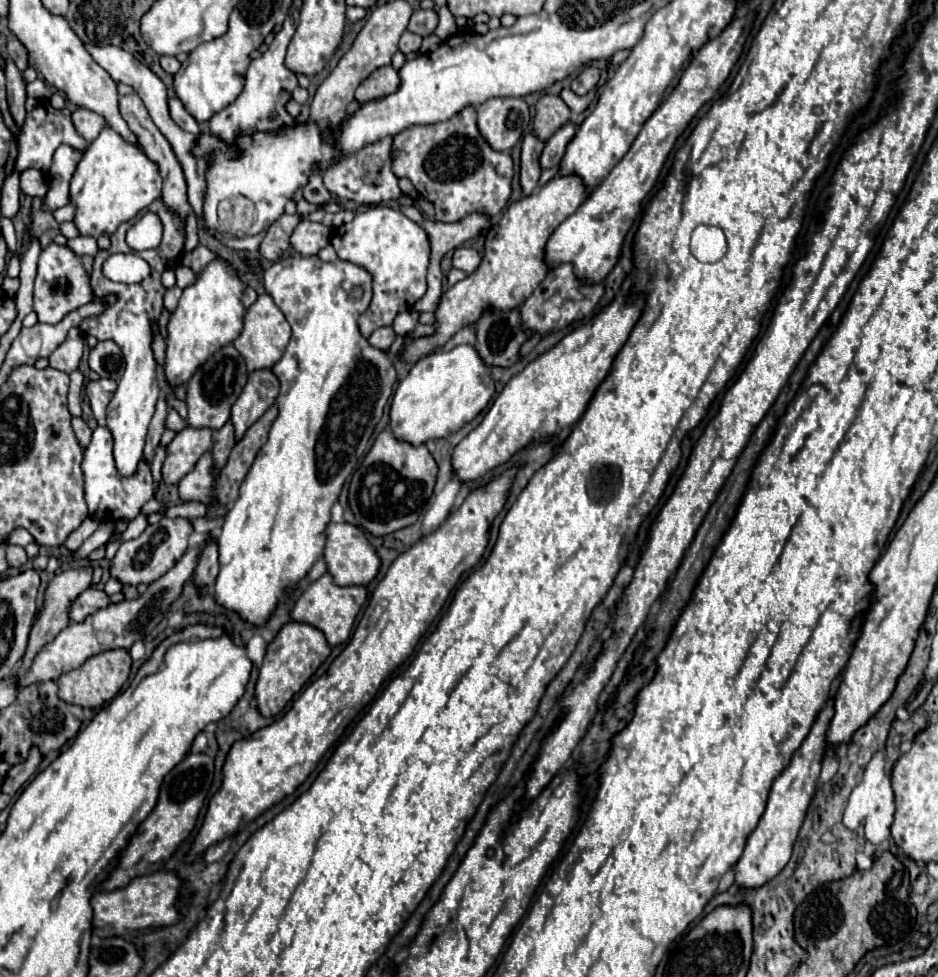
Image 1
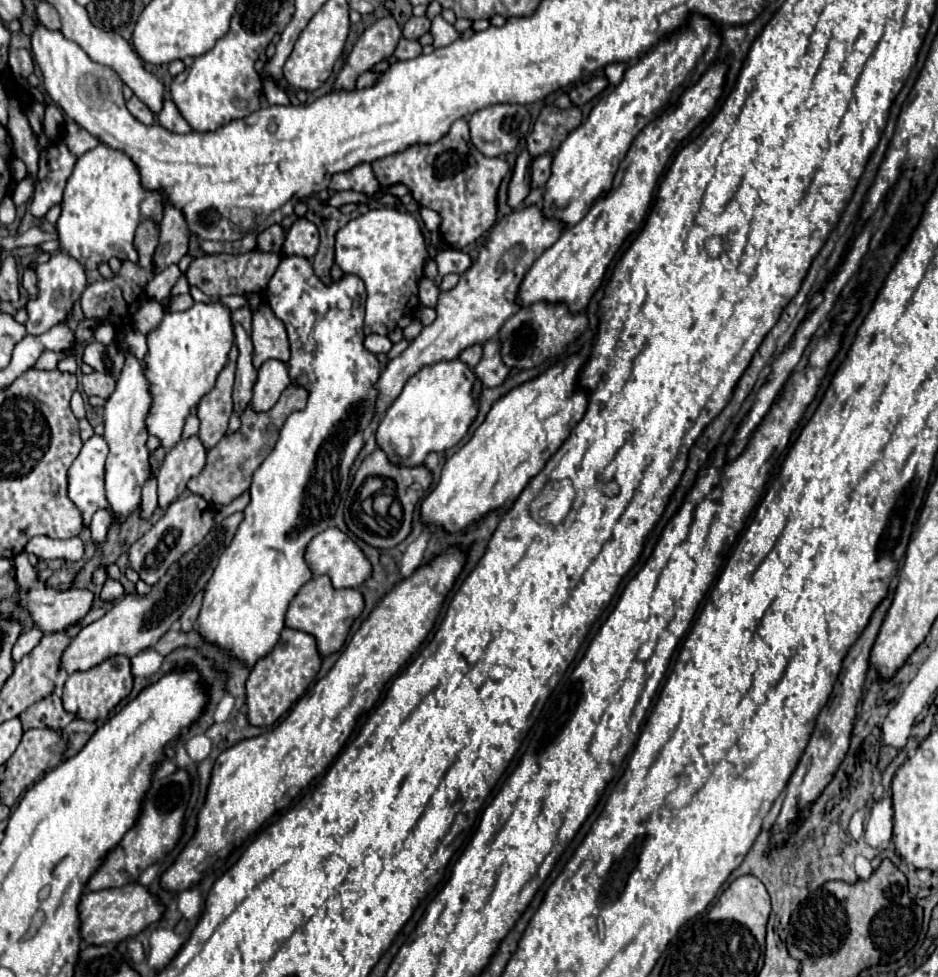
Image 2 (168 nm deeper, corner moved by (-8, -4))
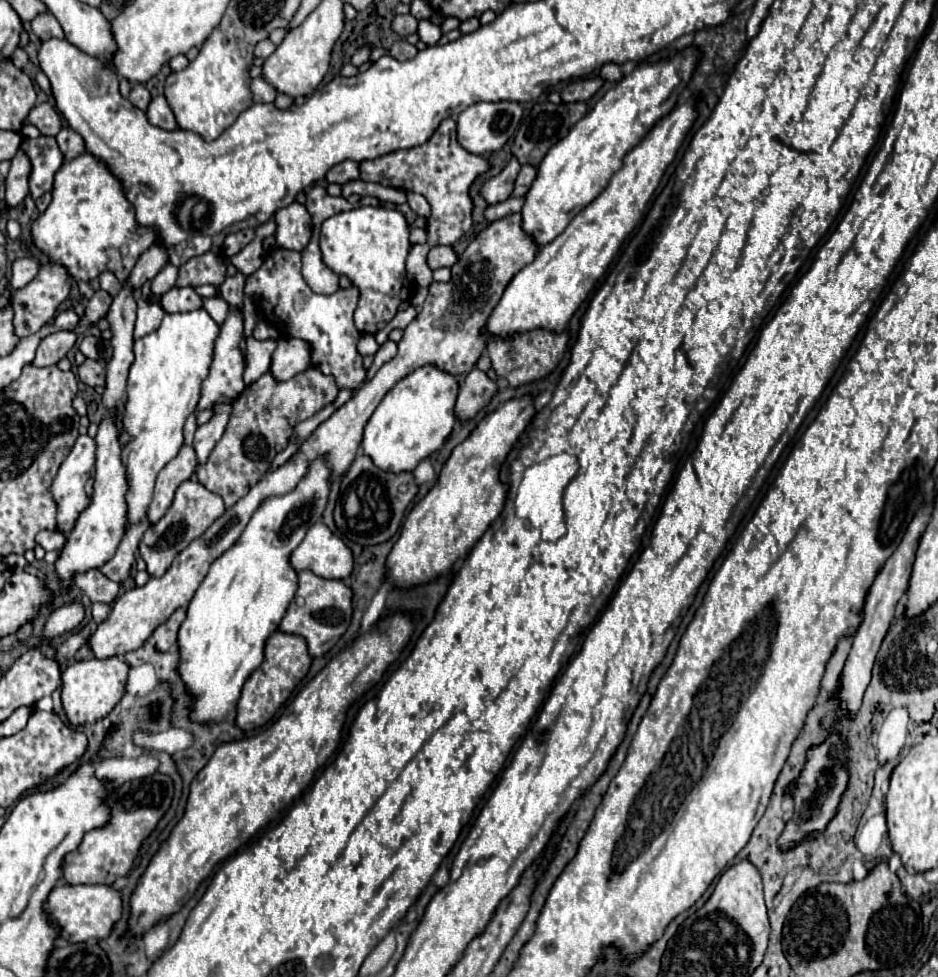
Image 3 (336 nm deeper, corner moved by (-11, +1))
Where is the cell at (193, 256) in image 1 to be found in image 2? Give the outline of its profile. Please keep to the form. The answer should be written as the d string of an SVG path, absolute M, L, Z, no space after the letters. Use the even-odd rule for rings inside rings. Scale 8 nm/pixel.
M248 251L244 255L202 255L192 259L186 279L188 285L198 287L210 299L220 299L224 295L244 295L244 293L262 293L268 285L268 279L274 275L282 255L280 253L264 253L264 251Z

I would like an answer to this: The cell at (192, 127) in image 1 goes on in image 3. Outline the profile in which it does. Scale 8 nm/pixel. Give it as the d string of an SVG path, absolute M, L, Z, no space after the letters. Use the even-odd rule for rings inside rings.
M157 96L151 100L149 104L149 110L147 110L147 118L153 126L159 126L163 130L175 130L177 128L177 122L175 122L175 116L173 116L173 110L169 108L165 96Z

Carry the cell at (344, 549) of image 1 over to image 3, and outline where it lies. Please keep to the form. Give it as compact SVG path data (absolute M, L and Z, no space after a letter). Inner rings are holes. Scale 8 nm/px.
M317 522L293 550L291 564L297 572L311 570L321 578L347 580L353 572L353 552L323 522Z

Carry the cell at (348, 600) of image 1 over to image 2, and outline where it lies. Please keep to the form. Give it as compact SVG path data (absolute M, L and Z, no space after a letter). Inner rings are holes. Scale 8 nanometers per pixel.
M320 575L320 577L312 577L292 599L286 613L286 627L310 633L316 639L318 653L326 657L342 649L350 625L362 613L362 609L364 609L364 599L358 589L334 589L330 579Z

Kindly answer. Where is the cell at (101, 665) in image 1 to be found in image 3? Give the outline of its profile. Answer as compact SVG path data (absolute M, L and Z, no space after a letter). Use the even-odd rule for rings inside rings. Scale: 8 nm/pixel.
M119 656L105 660L91 658L91 660L79 660L75 664L69 664L63 670L63 688L61 688L63 708L67 712L69 722L73 726L79 726L105 718L125 694L127 672L129 672L129 664Z

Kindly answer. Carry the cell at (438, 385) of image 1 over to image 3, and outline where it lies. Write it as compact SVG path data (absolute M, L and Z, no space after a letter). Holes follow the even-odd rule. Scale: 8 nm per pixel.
M433 364L417 368L399 384L395 384L395 388L377 406L375 414L365 426L361 442L363 452L371 456L371 460L381 470L391 470L391 472L415 470L417 464L423 458L435 454L451 434L457 422L453 410L457 392L459 392L459 380L449 372Z

